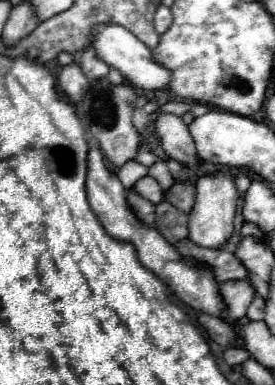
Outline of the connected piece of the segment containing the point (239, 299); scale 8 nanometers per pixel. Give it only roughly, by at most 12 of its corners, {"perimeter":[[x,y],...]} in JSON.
{"perimeter":[[248,279],[222,283],[228,321],[246,315],[256,291]]}

